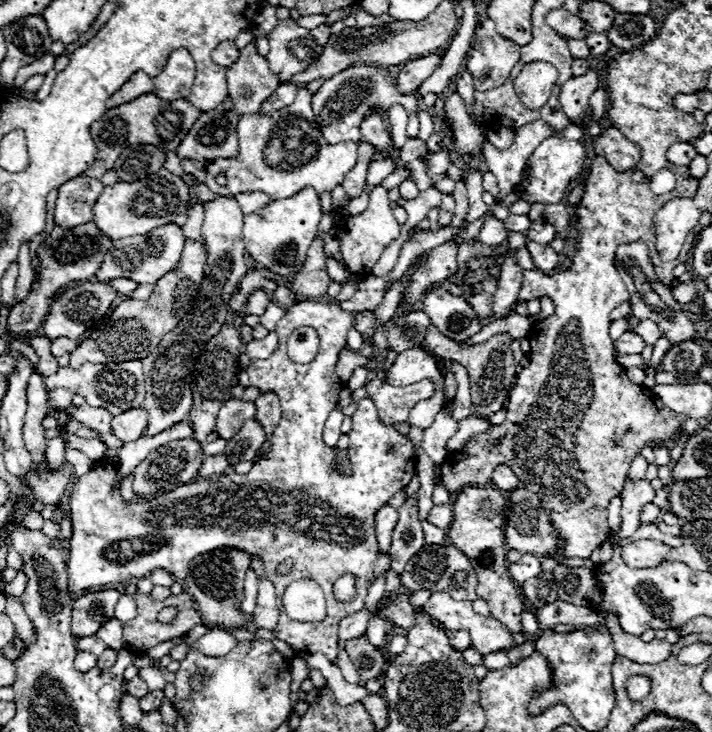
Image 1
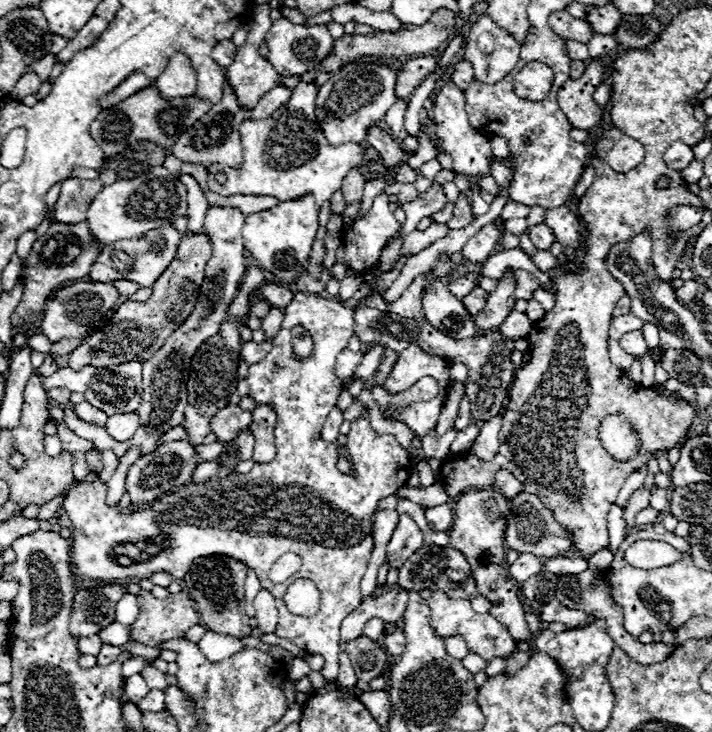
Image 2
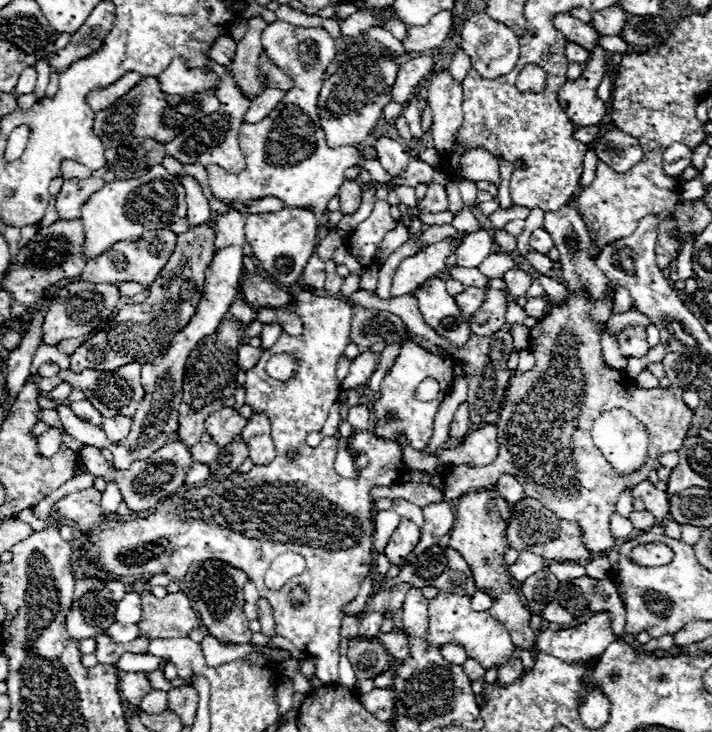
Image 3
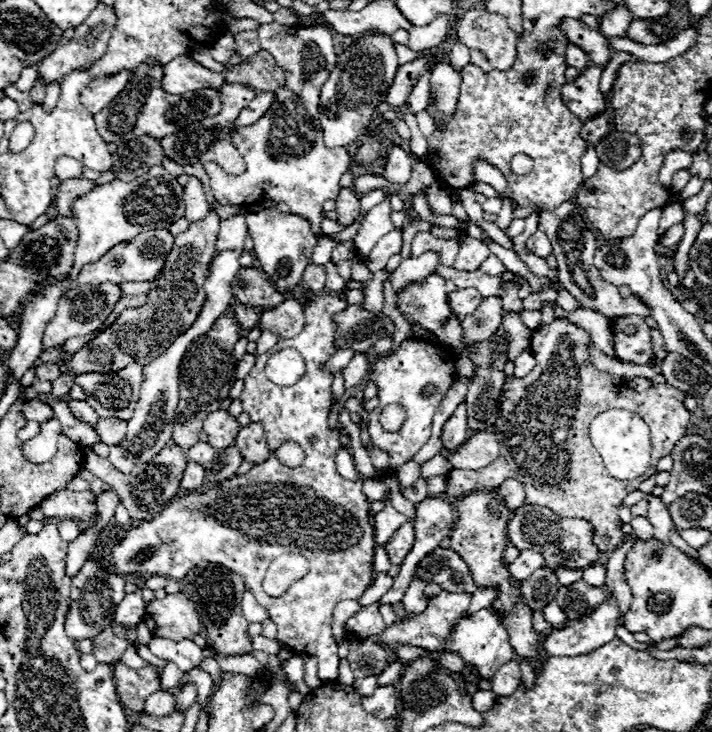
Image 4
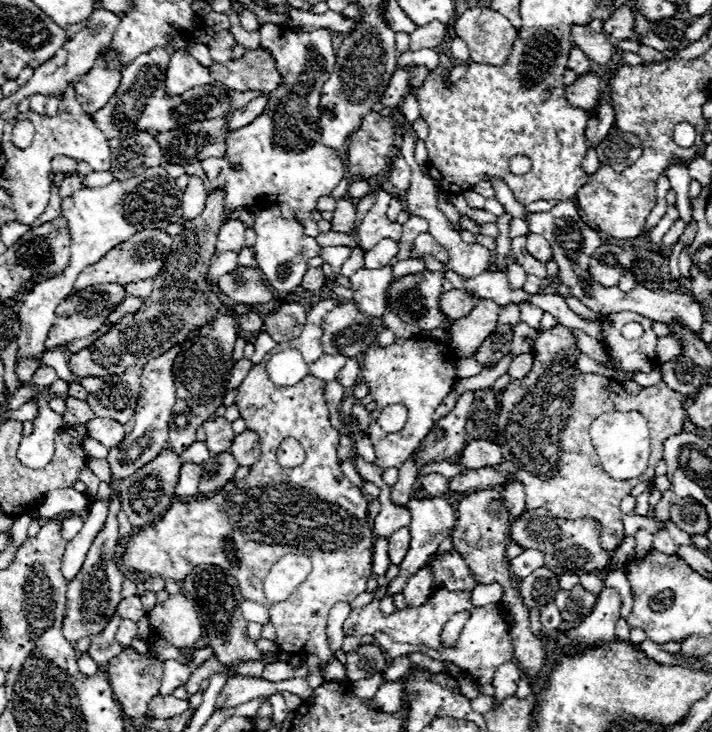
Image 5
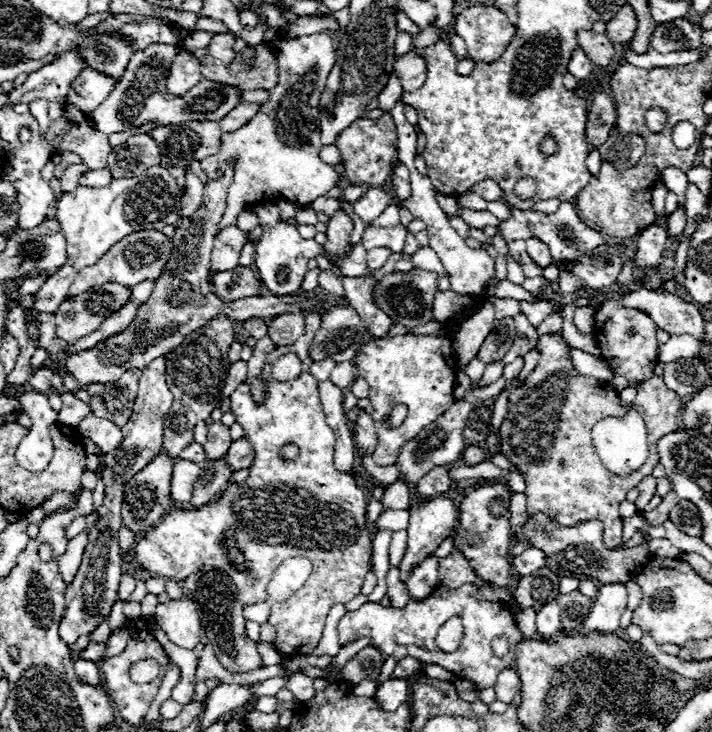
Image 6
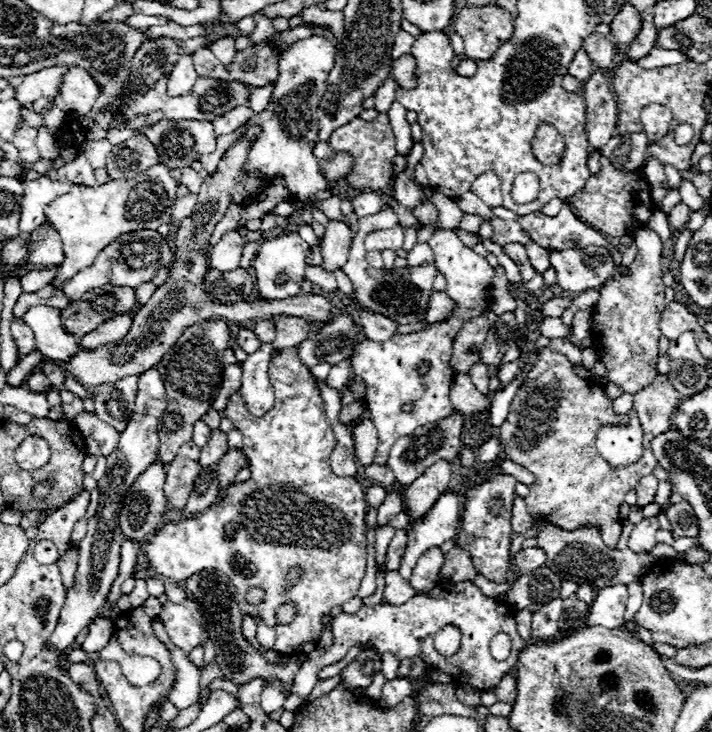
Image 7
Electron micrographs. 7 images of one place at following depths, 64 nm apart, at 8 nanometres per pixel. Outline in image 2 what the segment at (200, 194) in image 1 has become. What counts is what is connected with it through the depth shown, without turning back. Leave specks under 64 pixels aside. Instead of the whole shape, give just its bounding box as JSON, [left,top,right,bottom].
[204,190,278,216]

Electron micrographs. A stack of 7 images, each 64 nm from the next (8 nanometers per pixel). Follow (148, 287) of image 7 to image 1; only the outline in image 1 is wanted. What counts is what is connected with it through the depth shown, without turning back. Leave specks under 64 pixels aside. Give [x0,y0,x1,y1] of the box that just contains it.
[108,278,138,296]

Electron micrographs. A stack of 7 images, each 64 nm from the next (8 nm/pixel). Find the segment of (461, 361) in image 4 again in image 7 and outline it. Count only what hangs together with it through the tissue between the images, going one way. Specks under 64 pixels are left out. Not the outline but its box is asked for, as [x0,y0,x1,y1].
[468,362,490,394]

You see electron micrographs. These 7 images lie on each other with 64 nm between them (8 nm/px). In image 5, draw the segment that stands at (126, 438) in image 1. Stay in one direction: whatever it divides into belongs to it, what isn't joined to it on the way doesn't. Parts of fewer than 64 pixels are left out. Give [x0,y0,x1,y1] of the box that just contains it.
[86,418,124,448]

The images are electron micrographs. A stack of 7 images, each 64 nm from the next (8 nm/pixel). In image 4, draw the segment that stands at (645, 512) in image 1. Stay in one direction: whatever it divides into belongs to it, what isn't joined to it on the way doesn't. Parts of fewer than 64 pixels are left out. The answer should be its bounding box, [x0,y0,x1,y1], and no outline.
[631,517,652,541]

